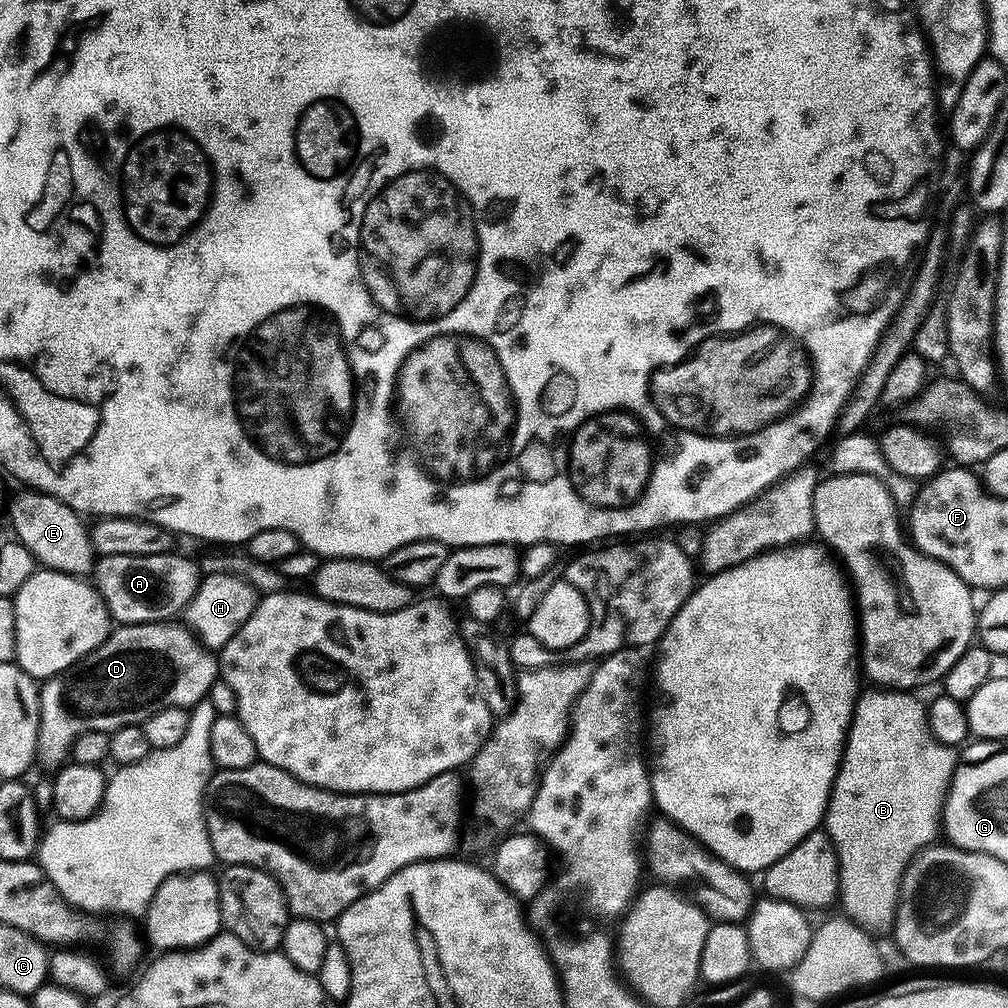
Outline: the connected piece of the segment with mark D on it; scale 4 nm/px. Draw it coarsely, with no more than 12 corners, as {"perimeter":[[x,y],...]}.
{"perimeter":[[176,622],[125,624],[40,688],[40,742],[191,709],[218,660]]}

